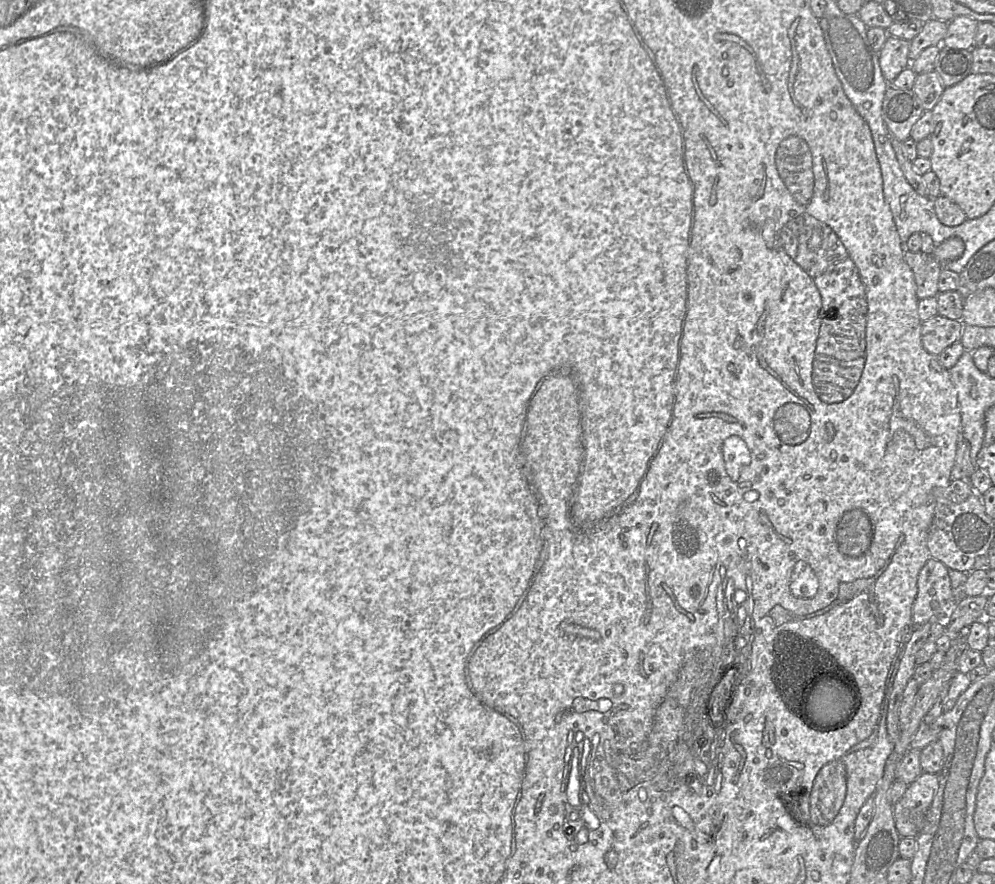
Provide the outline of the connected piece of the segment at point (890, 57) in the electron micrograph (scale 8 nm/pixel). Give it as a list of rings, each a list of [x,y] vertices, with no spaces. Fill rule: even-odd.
[[[888,35],[879,51],[879,65],[884,79],[890,84],[909,66],[910,42]]]

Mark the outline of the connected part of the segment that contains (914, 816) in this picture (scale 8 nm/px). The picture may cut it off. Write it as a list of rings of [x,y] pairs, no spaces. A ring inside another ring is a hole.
[[[923,772],[894,804],[896,829],[901,837],[917,837],[939,787],[938,774]]]

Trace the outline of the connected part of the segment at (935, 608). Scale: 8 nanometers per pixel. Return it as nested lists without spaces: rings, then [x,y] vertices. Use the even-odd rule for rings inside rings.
[[[930,558],[918,575],[918,592],[912,607],[914,625],[925,624],[938,615],[955,593],[948,567]]]

